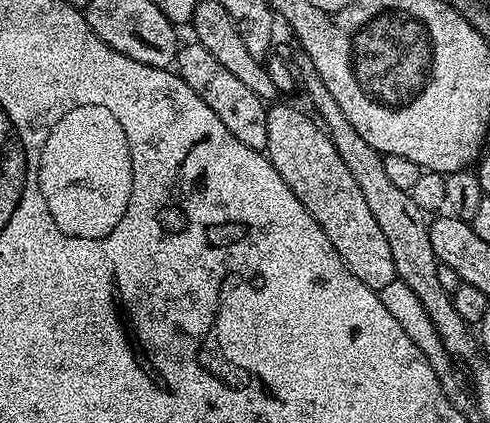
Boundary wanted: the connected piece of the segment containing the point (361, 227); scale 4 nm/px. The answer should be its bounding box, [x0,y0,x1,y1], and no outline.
[266,104,397,289]

